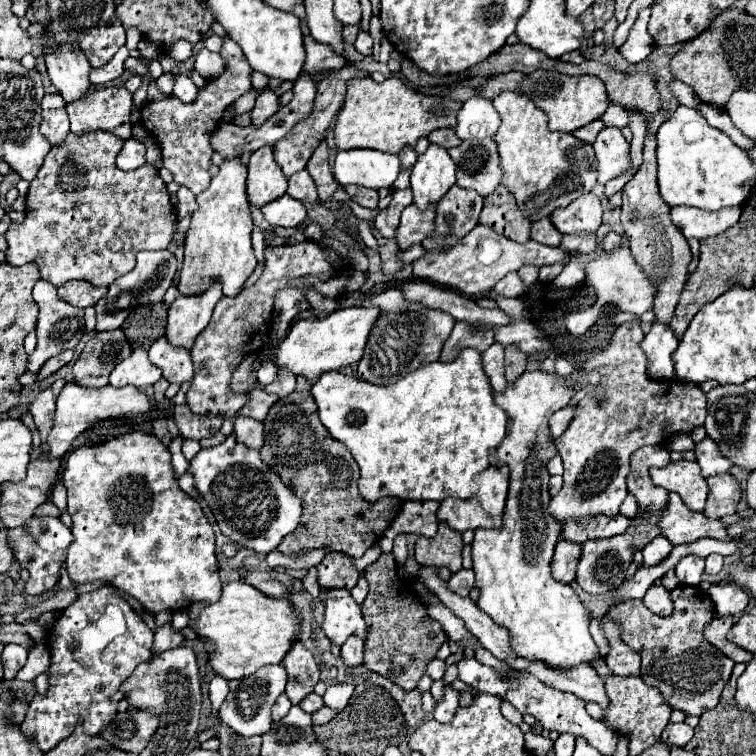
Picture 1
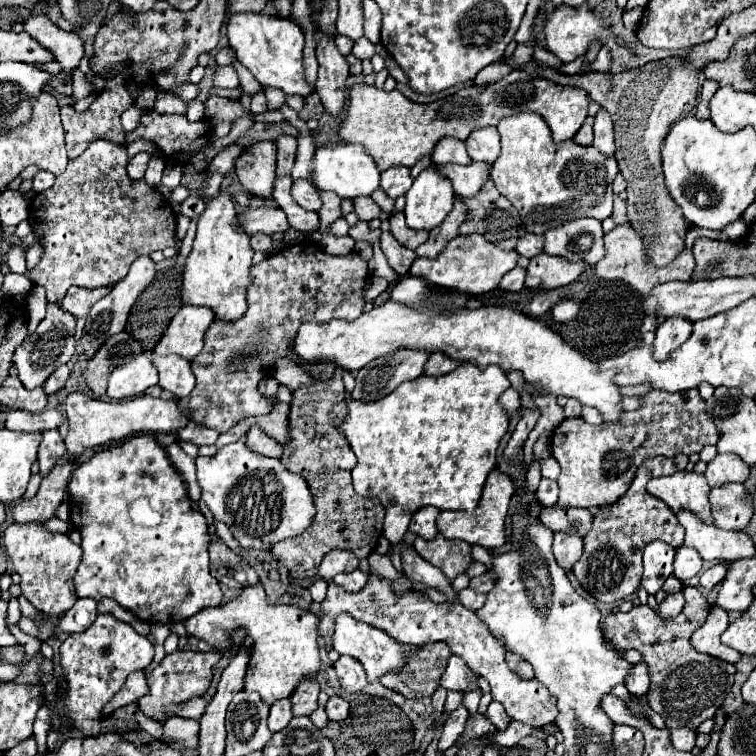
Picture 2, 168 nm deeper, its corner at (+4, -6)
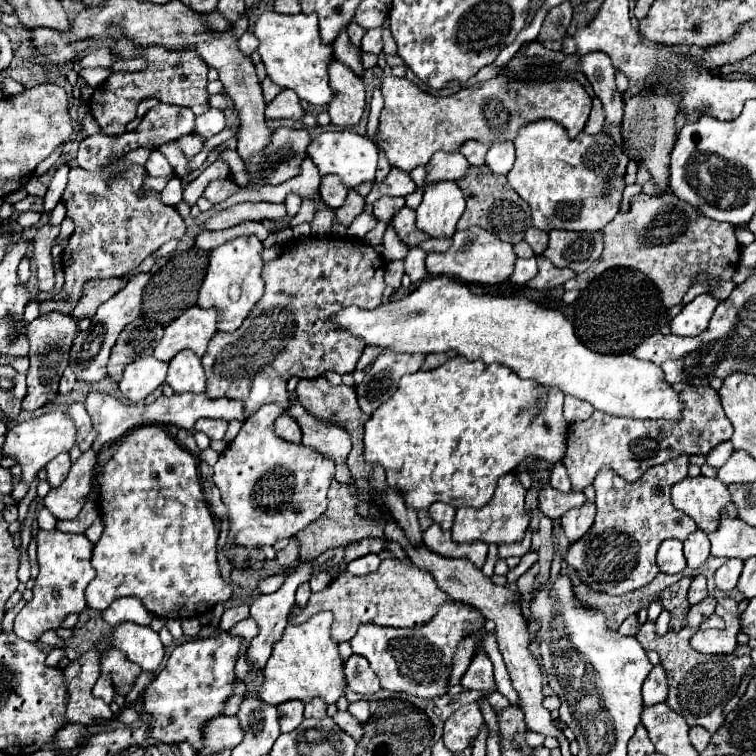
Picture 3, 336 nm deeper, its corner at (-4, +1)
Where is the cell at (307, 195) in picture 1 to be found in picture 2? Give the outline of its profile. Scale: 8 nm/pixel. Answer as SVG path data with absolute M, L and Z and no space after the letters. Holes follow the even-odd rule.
M296 180L292 186L292 198L306 210L318 212L322 208L322 198L310 180Z

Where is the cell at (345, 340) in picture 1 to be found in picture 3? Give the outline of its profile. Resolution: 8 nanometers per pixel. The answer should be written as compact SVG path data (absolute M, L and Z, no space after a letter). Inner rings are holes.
M426 277L420 285L406 295L404 299L382 303L372 311L364 311L360 307L346 307L338 311L330 321L356 337L360 337L366 345L380 347L384 351L398 353L442 353L454 349L458 355L468 361L482 359L486 365L500 363L518 373L520 379L534 379L546 387L558 387L564 395L574 395L592 403L598 411L616 415L616 417L634 417L634 419L682 419L681 411L684 404L679 400L678 393L666 385L664 373L660 367L650 361L636 359L632 353L620 355L602 355L590 351L582 345L576 335L572 323L558 311L542 307L526 297L492 297L492 295L474 295L466 283L448 277Z

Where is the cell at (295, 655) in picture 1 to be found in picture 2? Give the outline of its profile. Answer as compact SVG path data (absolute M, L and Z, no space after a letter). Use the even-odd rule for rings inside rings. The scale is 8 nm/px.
M302 682L302 686L298 686L298 690L290 698L294 716L308 716L308 714L312 714L318 708L318 702L316 702L318 692L320 692L318 682Z

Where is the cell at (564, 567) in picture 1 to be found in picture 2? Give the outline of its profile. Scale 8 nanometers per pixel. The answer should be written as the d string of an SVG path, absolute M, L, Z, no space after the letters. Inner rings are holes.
M556 532L552 552L556 556L556 562L568 572L572 564L578 562L578 558L582 556L582 538L578 534Z

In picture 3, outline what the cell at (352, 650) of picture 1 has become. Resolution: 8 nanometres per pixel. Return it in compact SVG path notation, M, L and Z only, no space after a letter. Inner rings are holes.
M352 655L352 657L344 663L344 673L346 673L348 687L350 687L352 691L356 691L356 693L372 695L372 693L380 691L378 677L374 675L372 667L366 663L364 657Z

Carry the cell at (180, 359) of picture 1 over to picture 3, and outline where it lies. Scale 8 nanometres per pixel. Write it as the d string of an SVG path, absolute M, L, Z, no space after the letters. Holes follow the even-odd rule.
M184 349L176 353L170 359L168 367L168 377L166 383L176 391L176 393L202 393L206 385L204 369L200 365L200 357L192 353L190 349Z

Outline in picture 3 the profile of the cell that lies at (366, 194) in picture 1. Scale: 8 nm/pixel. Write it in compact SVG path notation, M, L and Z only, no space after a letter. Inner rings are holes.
M382 197L378 201L374 201L372 209L374 209L374 217L380 221L390 221L400 209L404 207L404 197Z

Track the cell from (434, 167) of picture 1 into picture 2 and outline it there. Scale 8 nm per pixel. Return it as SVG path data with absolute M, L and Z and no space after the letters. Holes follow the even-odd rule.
M434 166L420 172L406 194L406 224L412 230L432 230L444 222L454 206L454 190Z

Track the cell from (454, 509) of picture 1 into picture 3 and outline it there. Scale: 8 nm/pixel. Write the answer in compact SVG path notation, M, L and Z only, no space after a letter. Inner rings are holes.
M514 473L502 475L498 479L498 487L490 503L486 503L480 509L474 509L474 507L456 509L456 519L452 525L452 539L456 543L484 541L484 543L498 543L498 545L520 541L530 523L530 517L526 515L526 509L524 509L524 495L526 495L526 489L522 487L520 479Z

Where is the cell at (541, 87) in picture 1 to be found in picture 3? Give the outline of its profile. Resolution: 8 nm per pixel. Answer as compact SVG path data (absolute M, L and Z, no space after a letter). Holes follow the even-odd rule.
M500 73L490 81L460 89L448 97L434 97L420 91L408 79L398 79L394 75L384 77L380 87L384 107L380 113L376 145L384 151L392 167L404 171L426 165L436 151L456 151L468 139L486 145L502 139L514 141L516 131L536 119L554 119L570 137L576 137L584 129L592 107L590 95L574 79L518 81L508 73Z

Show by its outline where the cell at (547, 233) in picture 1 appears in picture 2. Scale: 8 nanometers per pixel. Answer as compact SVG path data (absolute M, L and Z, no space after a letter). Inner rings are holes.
M524 234L518 244L516 244L516 252L520 256L526 256L526 258L532 258L536 254L542 252L542 246L544 246L544 236L538 236L538 234Z

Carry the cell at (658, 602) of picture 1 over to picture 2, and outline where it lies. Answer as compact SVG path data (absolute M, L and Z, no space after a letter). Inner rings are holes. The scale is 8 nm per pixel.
M676 592L676 594L670 594L666 596L666 600L658 606L658 616L660 618L674 618L682 612L686 600L684 600L684 594L682 592Z

